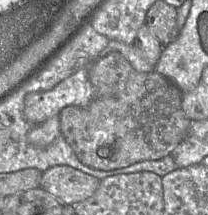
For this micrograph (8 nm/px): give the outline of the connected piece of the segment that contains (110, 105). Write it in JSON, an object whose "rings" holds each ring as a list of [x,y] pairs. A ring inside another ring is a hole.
{"rings":[[[112,52],[91,68],[89,71],[89,79],[94,89],[94,97],[90,104],[85,107],[67,106],[62,109],[59,114],[61,134],[73,149],[77,158],[84,165],[97,170],[111,171],[114,169],[130,166],[140,161],[159,160],[167,155],[171,155],[176,147],[186,137],[191,120],[185,115],[182,109],[184,93],[172,81],[159,74],[155,70],[149,73],[138,72],[132,67],[129,61],[121,53]]]}

